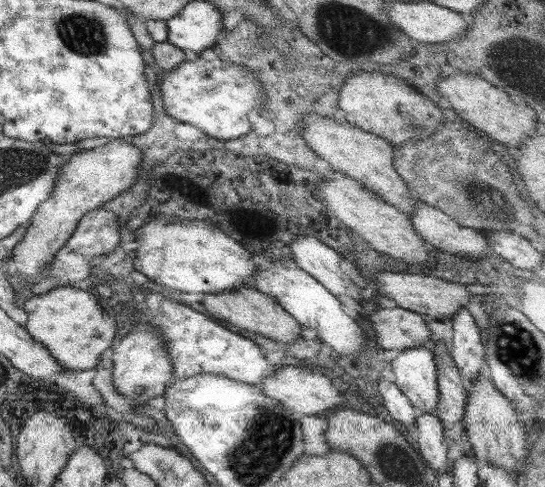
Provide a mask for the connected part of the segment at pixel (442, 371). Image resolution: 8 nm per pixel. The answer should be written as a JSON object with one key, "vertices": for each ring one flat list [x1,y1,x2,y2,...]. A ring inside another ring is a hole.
{"vertices":[[435,338,434,342,429,346,433,353,436,364,437,386,438,386,438,401,436,406,436,417,439,419,444,430,444,435,447,438,457,442,463,436,462,418,465,412,465,405,468,392,461,384,459,378,459,369,454,365,452,357,447,355,447,349,443,343,440,343,439,338]]}

